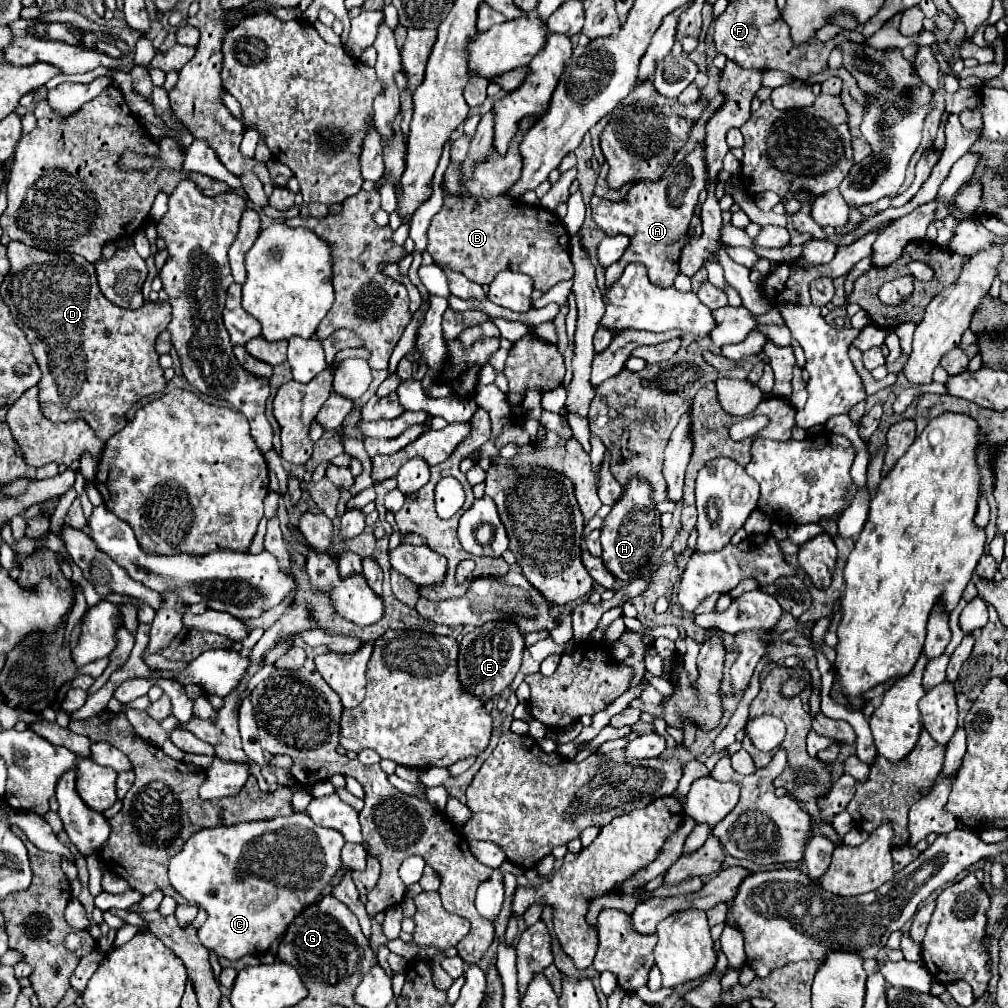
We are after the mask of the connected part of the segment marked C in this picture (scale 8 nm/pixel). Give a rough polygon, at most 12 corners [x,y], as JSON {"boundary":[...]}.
{"boundary":[[308,814],[192,834],[172,886],[200,942],[266,954],[338,874]]}

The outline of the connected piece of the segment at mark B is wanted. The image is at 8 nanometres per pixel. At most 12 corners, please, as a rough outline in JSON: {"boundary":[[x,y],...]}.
{"boundary":[[444,198],[428,248],[488,286],[574,276],[562,220],[514,198]]}

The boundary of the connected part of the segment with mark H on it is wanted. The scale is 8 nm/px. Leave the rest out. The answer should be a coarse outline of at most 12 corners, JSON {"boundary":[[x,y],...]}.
{"boundary":[[630,478],[602,526],[602,560],[622,582],[660,546],[646,478]]}

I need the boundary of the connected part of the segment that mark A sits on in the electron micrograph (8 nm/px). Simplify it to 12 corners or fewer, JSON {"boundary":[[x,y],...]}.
{"boundary":[[706,146],[666,180],[636,182],[624,200],[594,196],[592,218],[630,246],[606,268],[616,282],[642,262],[672,286],[698,194]]}

